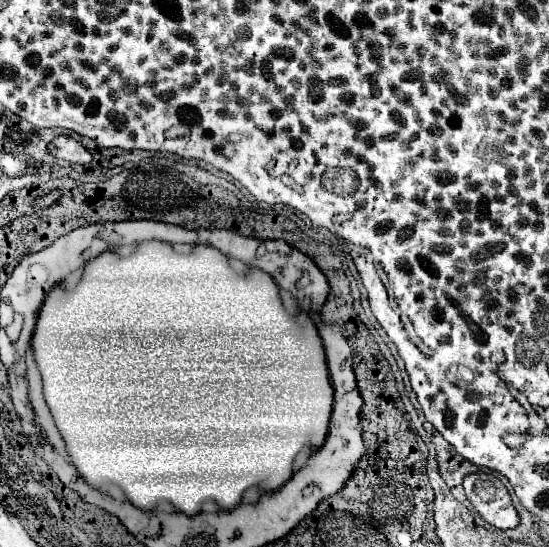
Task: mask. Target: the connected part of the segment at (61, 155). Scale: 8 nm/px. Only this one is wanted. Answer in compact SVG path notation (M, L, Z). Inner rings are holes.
M59 136L55 140L49 142L49 154L53 154L59 160L67 160L73 164L89 164L91 162L91 154L87 152L87 148L83 148L77 140L69 138L69 136Z

